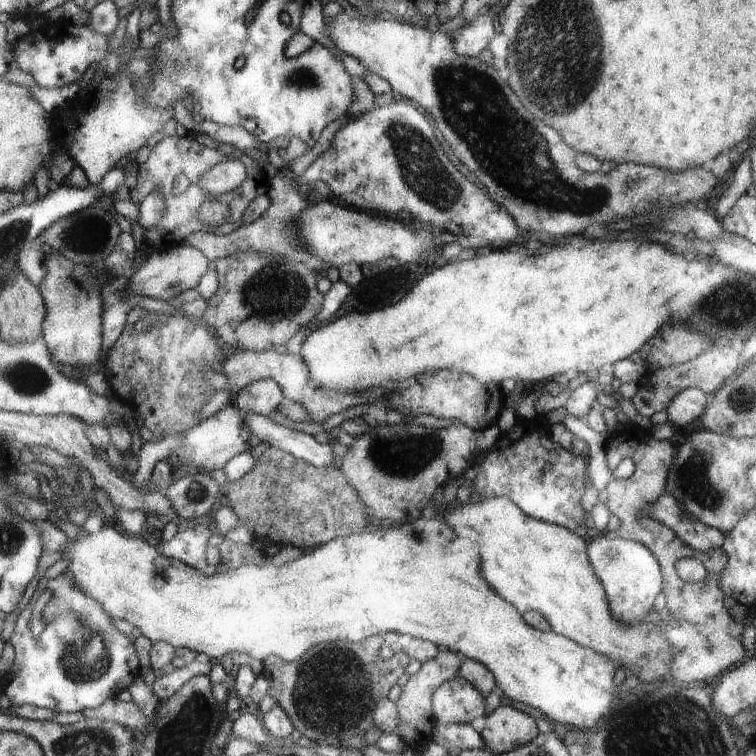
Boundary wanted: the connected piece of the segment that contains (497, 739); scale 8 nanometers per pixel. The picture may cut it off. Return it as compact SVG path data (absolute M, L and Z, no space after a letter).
M504 700L485 714L480 735L485 749L501 754L529 742L537 732L533 712Z

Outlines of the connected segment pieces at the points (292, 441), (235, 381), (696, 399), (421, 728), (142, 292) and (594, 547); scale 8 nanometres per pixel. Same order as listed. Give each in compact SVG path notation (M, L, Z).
M246 409L242 413L246 416L247 426L250 427L257 441L267 442L271 447L287 451L295 458L303 459L314 467L327 465L339 467L340 460L331 451L331 444L321 444L311 435L288 430L281 424L275 423L269 416L249 413Z
M272 349L264 351L235 351L226 360L224 373L230 378L231 392L237 389L242 390L248 384L259 379L273 379L282 390L282 395L295 402L301 398L301 390L307 388L308 372L301 360L301 356L297 354L277 353Z
M689 387L678 392L664 408L668 420L677 426L685 426L685 424L693 422L703 412L709 397L695 387Z
M443 649L433 658L422 662L420 668L408 677L405 685L401 687L400 695L394 700L398 710L398 723L392 733L398 736L402 745L401 749L410 748L410 750L422 753L426 744L433 743L430 740L431 731L437 724L430 703L433 691L456 675L457 669L464 659L462 654Z
M176 243L167 252L152 252L148 258L141 259L140 268L128 280L128 290L142 297L153 297L162 301L173 300L175 296L195 288L210 271L211 264L213 262L202 250Z
M604 533L587 540L587 558L589 564L603 586L607 606L611 610L611 616L619 622L637 622L643 620L647 610L651 608L653 598L662 592L662 576L658 562L653 558L649 549L642 544L622 539L609 538Z

